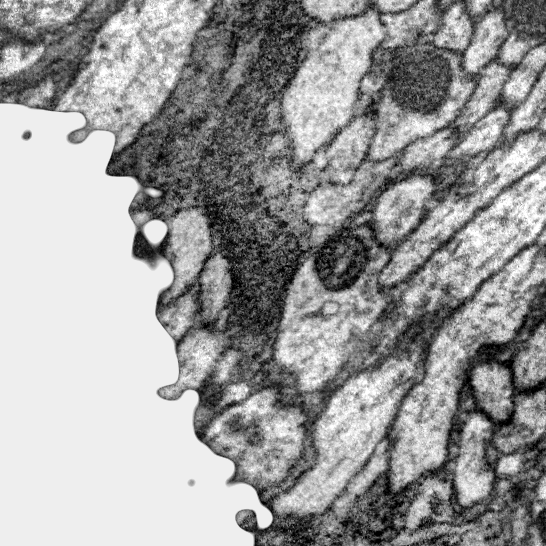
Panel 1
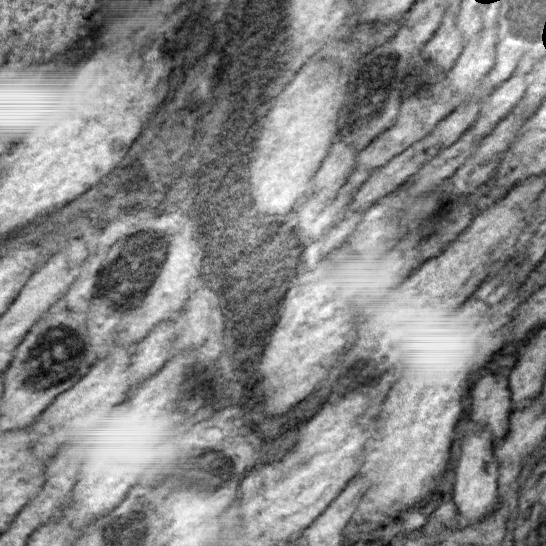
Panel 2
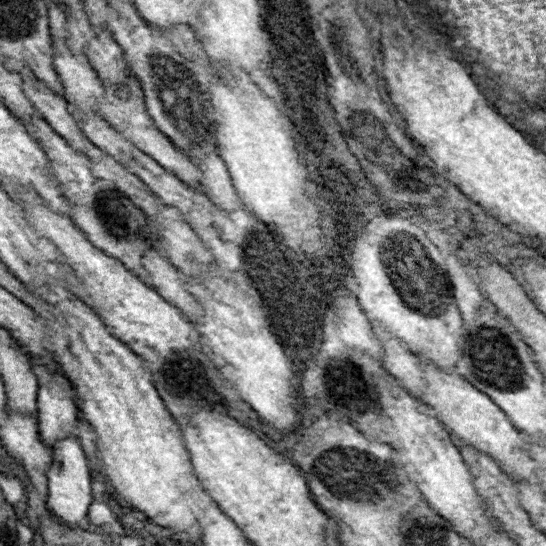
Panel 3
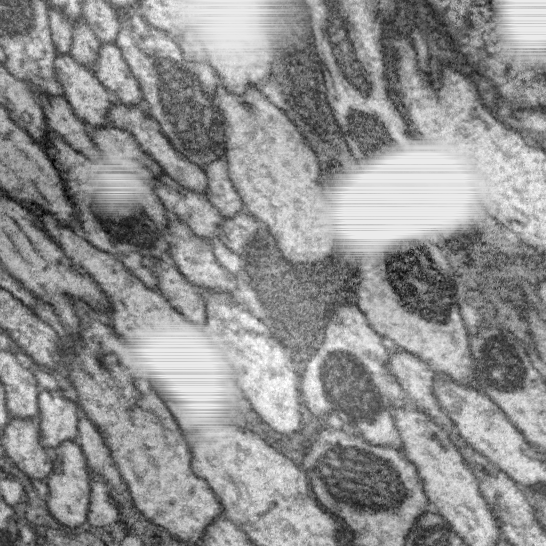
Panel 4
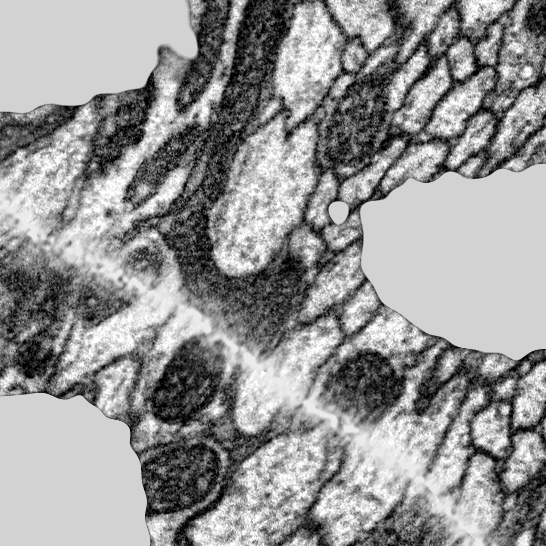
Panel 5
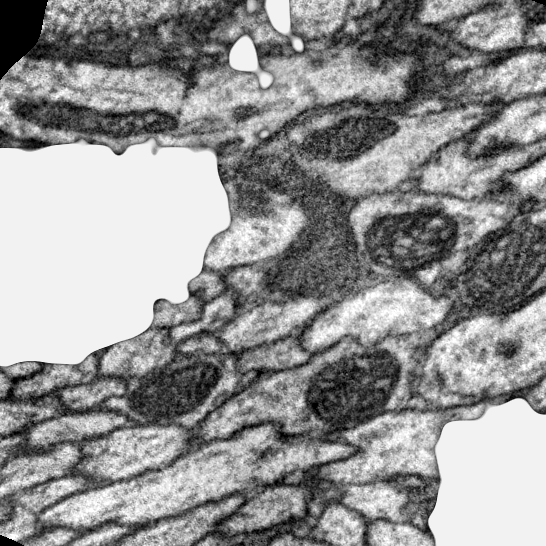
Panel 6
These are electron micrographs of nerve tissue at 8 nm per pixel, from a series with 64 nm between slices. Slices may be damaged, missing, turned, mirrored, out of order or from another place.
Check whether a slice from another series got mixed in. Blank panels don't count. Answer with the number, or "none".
none

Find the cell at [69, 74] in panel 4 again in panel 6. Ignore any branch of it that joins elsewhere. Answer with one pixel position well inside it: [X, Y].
[70, 370]

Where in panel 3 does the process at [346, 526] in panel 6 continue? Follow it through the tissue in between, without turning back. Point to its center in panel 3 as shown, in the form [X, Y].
[57, 413]

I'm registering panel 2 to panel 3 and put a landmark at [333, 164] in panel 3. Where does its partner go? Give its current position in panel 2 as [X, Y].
[212, 164]

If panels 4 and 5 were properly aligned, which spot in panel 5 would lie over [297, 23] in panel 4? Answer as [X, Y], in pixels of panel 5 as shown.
[254, 27]

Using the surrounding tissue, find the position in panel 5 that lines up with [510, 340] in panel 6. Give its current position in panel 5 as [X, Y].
[240, 514]

